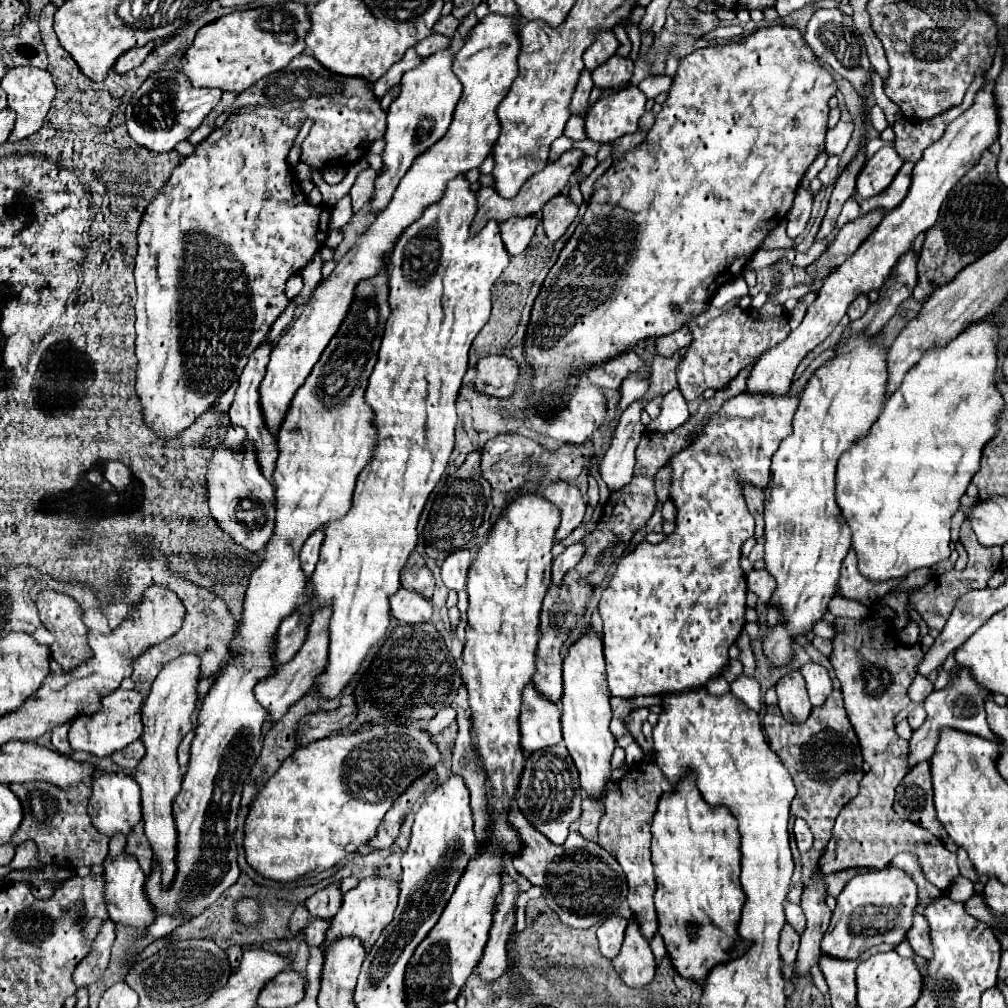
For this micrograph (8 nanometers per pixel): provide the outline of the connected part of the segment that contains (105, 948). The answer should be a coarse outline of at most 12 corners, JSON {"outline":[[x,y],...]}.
{"outline":[[108,918],[84,962],[76,964],[76,986],[90,986],[108,966],[114,922]]}

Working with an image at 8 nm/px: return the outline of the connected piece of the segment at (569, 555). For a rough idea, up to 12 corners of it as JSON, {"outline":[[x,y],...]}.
{"outline":[[582,542],[568,546],[552,566],[552,584],[560,586],[566,572],[584,556]]}

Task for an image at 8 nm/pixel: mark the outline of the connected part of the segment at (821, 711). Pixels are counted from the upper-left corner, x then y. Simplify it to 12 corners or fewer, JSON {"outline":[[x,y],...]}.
{"outline":[[842,692],[792,724],[776,708],[764,732],[798,788],[790,814],[814,848],[864,776]]}

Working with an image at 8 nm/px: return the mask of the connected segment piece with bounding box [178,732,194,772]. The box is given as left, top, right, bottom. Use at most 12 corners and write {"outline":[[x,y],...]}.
{"outline":[[188,732],[178,748],[178,764],[182,772],[190,760],[190,742],[194,732]]}

